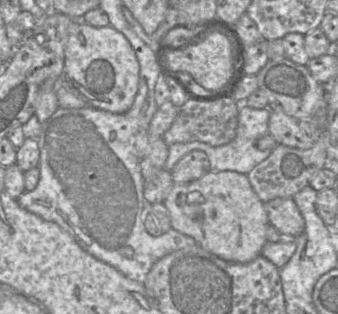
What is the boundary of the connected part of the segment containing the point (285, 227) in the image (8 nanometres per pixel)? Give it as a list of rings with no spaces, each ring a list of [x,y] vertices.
[[[275,198],[264,204],[270,225],[274,226],[283,238],[295,239],[305,229],[305,221],[292,198]]]

